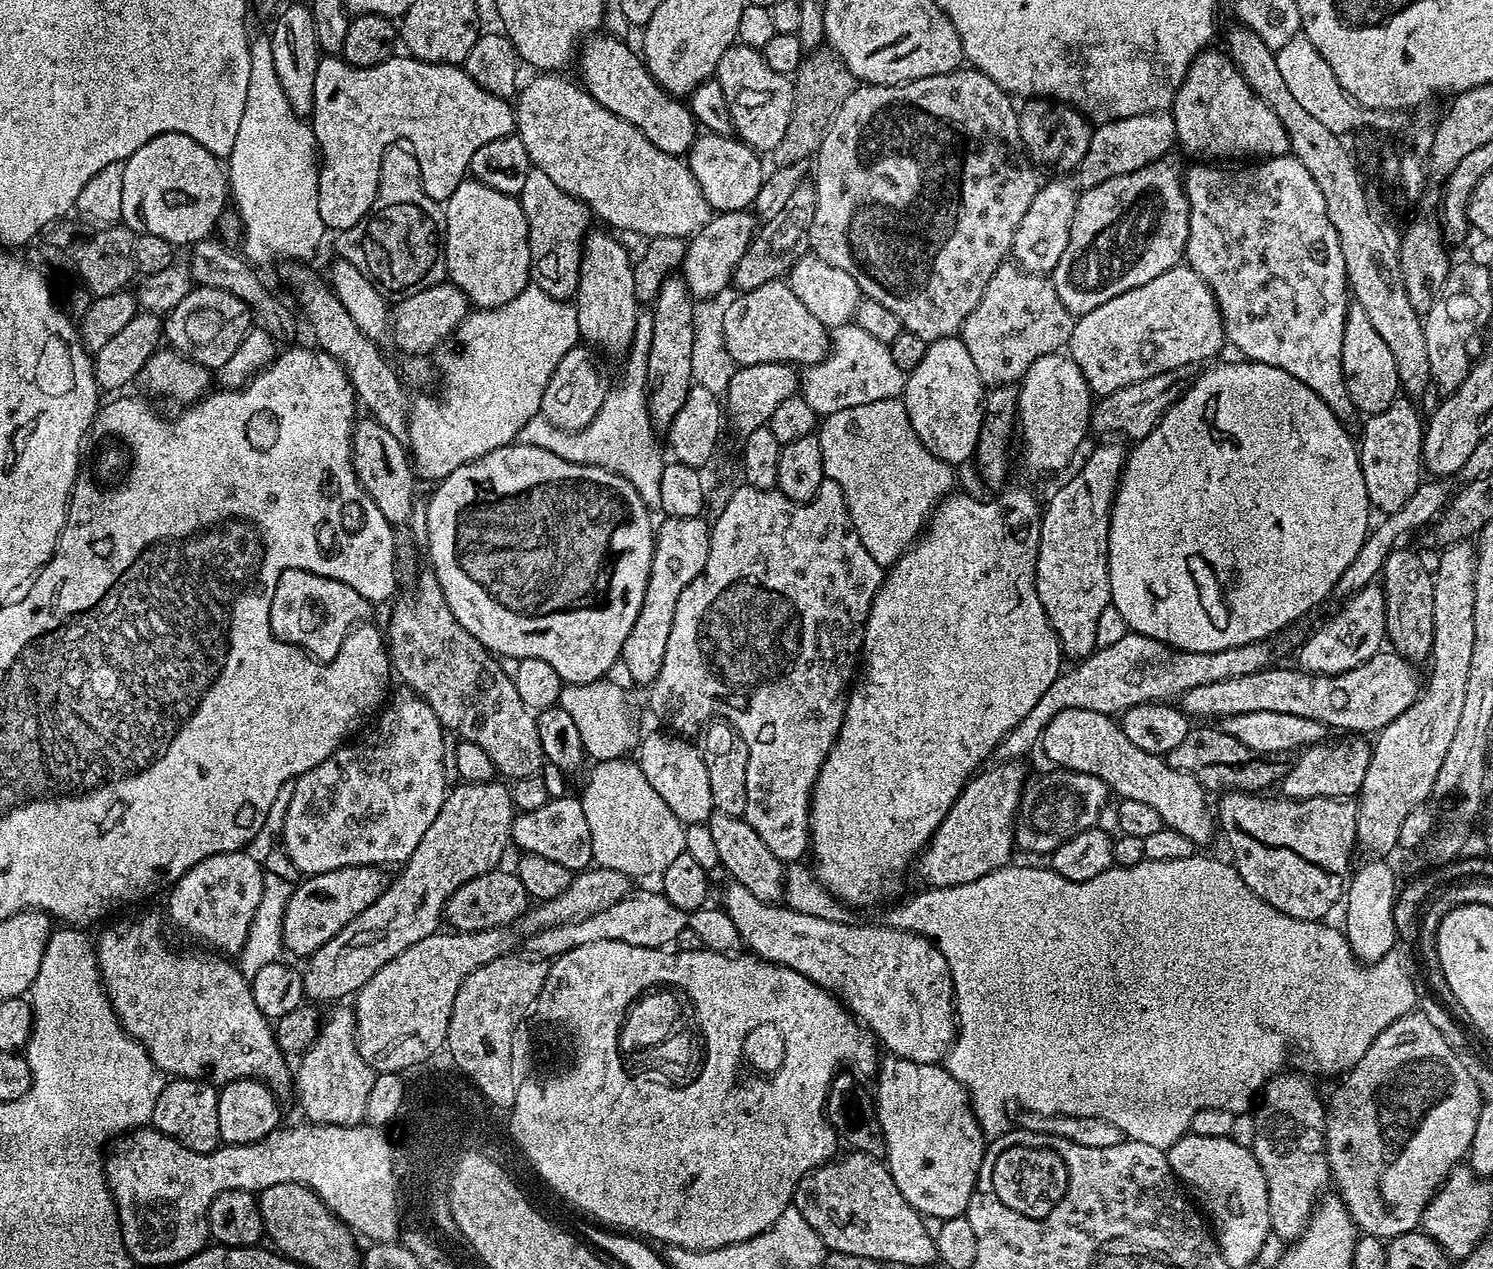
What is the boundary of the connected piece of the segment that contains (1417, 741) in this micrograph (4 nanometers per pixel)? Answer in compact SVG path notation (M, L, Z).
M1471 543L1451 544L1439 553L1440 561L1434 566L1434 622L1433 644L1430 655L1432 673L1426 676L1426 687L1416 697L1413 704L1394 722L1375 733L1371 741L1372 753L1370 766L1366 766L1366 778L1362 778L1362 786L1356 804L1356 842L1359 851L1369 852L1372 858L1387 857L1387 852L1397 851L1402 834L1402 822L1406 822L1406 814L1410 810L1421 807L1424 799L1432 796L1434 778L1438 778L1438 770L1446 758L1446 750L1454 733L1458 730L1458 718L1462 718L1462 705L1466 703L1466 686L1470 674L1470 658L1474 650L1474 574L1476 573L1476 549Z

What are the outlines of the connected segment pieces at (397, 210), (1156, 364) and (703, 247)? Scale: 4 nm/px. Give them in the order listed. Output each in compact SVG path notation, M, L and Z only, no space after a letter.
M393 146L386 149L382 158L380 181L372 211L335 237L336 248L340 251L337 252L339 259L350 262L350 266L358 266L358 270L366 274L368 281L379 292L392 298L403 298L423 288L445 283L448 259L444 257L444 229L443 207L426 194L415 152L408 146Z
M1181 262L1146 282L1146 286L1134 286L1134 290L1126 290L1126 294L1118 294L1118 298L1110 298L1110 302L1102 302L1102 306L1083 313L1076 321L1067 351L1093 393L1102 397L1122 390L1122 386L1154 378L1154 374L1184 370L1187 364L1199 360L1211 361L1216 358L1211 356L1218 355L1225 344L1224 323L1211 288L1193 268Z
M751 211L716 212L698 230L696 235L687 241L684 254L682 275L690 294L697 301L710 299L723 288L732 283L732 271L742 262L742 254L752 244L752 237L758 228L758 220Z

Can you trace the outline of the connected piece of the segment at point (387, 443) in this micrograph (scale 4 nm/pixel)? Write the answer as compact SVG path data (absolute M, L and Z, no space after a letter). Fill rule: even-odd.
M361 419L352 430L352 465L366 494L392 525L400 526L411 518L418 480L405 441L394 438L386 426L377 424L375 420Z

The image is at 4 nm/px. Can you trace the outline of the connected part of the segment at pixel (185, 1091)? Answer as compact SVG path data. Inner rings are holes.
M169 1079L162 1094L158 1094L158 1102L154 1102L150 1124L163 1136L174 1138L179 1144L195 1152L212 1152L221 1147L217 1085L210 1084L207 1080Z

